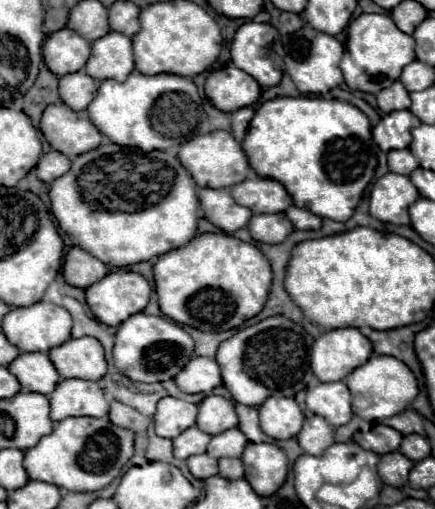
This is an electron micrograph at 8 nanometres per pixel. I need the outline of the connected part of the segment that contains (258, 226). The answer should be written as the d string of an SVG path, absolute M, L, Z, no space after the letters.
M285 213L275 215L253 215L249 221L251 237L259 243L283 243L291 233L293 225Z

